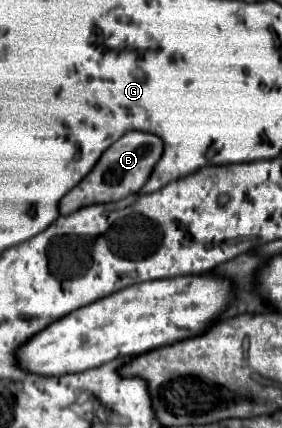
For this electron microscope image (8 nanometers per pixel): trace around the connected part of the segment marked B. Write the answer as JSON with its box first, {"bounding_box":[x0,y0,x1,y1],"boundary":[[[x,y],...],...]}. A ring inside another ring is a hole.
{"bounding_box":[60,132,162,214],"boundary":[[[126,132],[120,140],[116,140],[96,162],[92,172],[60,200],[60,214],[70,214],[82,206],[88,204],[100,204],[100,202],[114,202],[122,200],[134,192],[140,192],[140,188],[150,178],[156,162],[162,156],[162,140],[156,134],[150,132]]]}

